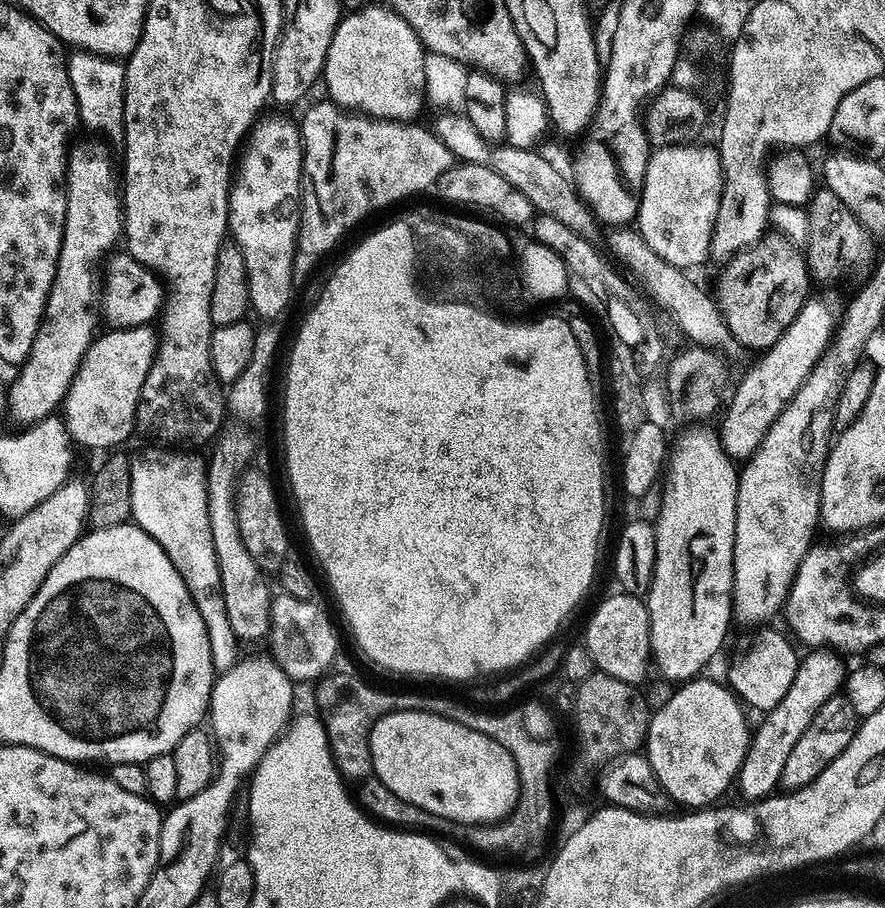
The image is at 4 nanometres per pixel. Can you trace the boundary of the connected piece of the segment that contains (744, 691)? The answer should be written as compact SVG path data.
M772 626L761 627L761 632L749 642L748 649L729 666L728 680L726 679L727 687L749 709L757 708L760 714L766 714L771 708L778 706L782 698L786 698L786 690L790 690L794 682L798 663L798 655L792 649L793 641L788 641L782 633L768 627Z

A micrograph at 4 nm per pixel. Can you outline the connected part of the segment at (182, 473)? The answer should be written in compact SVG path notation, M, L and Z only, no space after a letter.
M152 446L136 456L131 457L131 510L133 521L137 527L150 534L163 548L163 552L179 577L186 585L191 600L198 607L207 637L210 638L212 666L219 673L236 664L239 659L240 642L230 629L226 617L225 603L221 594L221 576L217 566L217 556L214 554L213 536L210 534L208 514L207 463L201 456L190 454L188 450L175 450L162 446Z

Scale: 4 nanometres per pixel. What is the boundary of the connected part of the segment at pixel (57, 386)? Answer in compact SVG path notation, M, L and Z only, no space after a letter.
M80 144L71 149L68 153L68 170L66 173L66 195L68 198L68 205L66 206L66 218L64 219L64 241L60 247L60 257L58 258L58 266L56 267L56 273L54 274L54 282L50 286L50 294L48 295L48 302L46 304L46 310L44 311L44 320L40 324L40 329L34 340L34 346L24 363L19 365L18 371L20 372L16 376L16 381L12 384L12 389L7 389L7 411L12 411L12 416L16 420L21 420L21 425L31 426L38 420L45 420L47 416L53 415L63 405L64 396L70 390L72 385L72 379L74 378L76 371L80 368L84 355L88 352L88 348L92 344L94 337L97 335L96 330L96 303L98 305L102 300L102 280L99 276L96 277L96 267L100 264L100 259L107 257L109 253L113 251L112 247L116 243L121 243L124 236L124 201L122 199L122 184L118 179L118 172L112 169L112 160L108 157L108 152L100 144Z

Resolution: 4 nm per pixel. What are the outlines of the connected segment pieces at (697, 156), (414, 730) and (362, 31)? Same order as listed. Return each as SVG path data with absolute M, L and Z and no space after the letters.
M700 147L655 149L649 155L644 188L640 192L640 235L658 258L685 270L692 270L709 259L708 247L724 189L719 151L715 147Z
M392 711L381 717L368 732L368 748L369 756L372 759L372 770L375 779L381 780L386 786L386 790L390 790L398 798L402 798L406 802L410 802L415 808L426 810L435 816L441 816L443 820L452 820L456 824L465 826L488 826L493 822L500 822L511 813L516 807L516 799L520 796L520 779L518 778L518 770L514 758L504 749L501 744L494 742L494 738L490 738L486 734L482 734L478 730L471 728L468 723L463 724L460 721L452 720L451 717L442 717L436 713L430 712L411 712L411 711Z
M383 3L372 4L369 8L360 8L357 12L352 12L341 19L340 25L334 30L334 38L330 42L330 50L326 54L326 62L324 63L324 75L322 77L323 87L328 87L328 92L333 101L339 104L345 110L355 110L357 113L365 116L374 116L381 120L398 120L401 122L412 122L417 119L416 116L420 112L420 106L425 105L426 95L425 88L427 86L426 72L423 70L423 60L426 49L417 38L415 30L411 28L401 16L392 8L385 6Z

